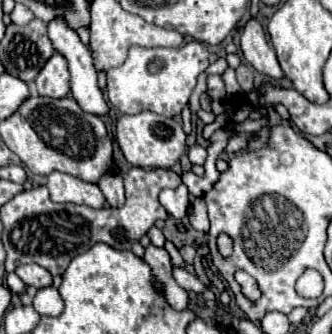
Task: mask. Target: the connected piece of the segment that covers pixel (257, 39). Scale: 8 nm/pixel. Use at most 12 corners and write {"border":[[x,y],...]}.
{"border":[[257,20],[241,34],[245,60],[269,76],[285,74]]}

